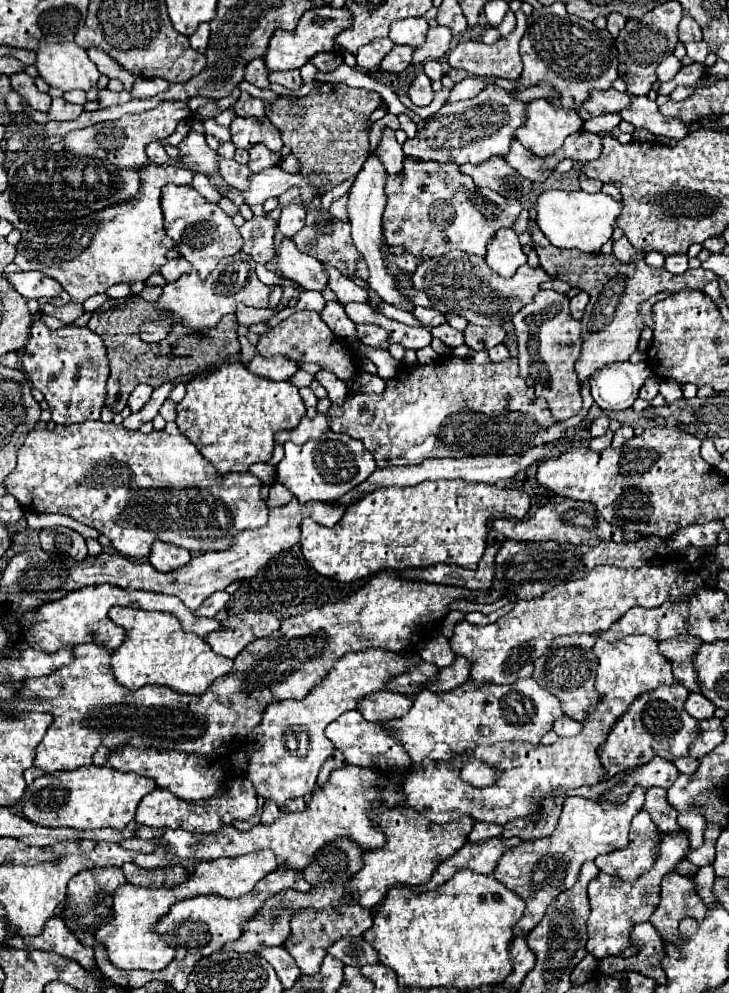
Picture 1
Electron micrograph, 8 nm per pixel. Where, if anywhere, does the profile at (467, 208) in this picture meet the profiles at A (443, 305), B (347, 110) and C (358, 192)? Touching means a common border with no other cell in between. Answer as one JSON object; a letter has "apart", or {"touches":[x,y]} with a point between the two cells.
{"A":{"touches":[457,251]},"B":"apart","C":{"touches":[385,205]}}

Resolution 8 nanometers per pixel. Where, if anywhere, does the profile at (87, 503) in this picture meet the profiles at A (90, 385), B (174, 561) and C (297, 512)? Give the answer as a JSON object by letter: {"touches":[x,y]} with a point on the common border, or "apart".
{"A":{"touches":[77,422]},"B":{"touches":[170,544]},"C":{"touches":[235,536]}}

